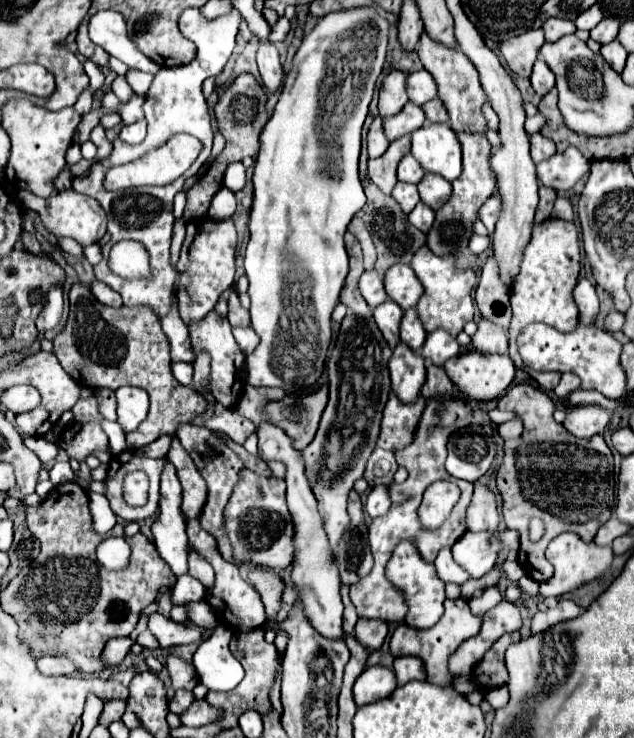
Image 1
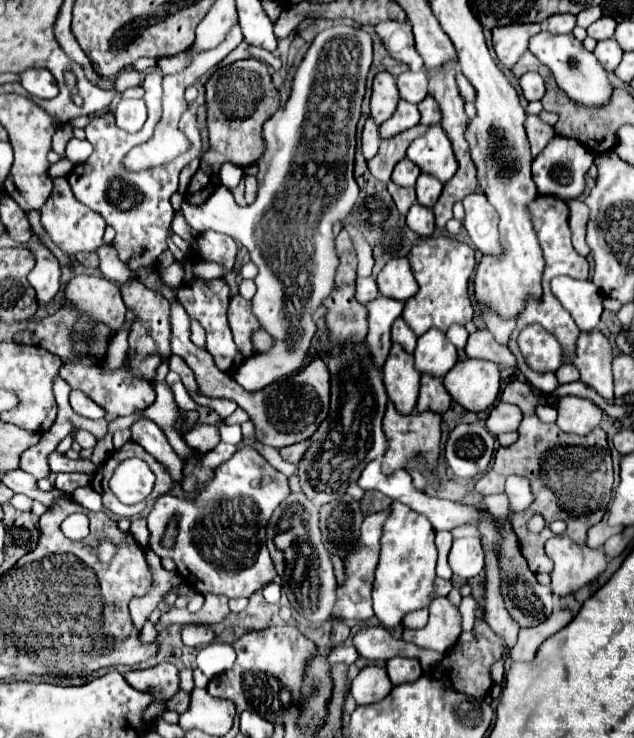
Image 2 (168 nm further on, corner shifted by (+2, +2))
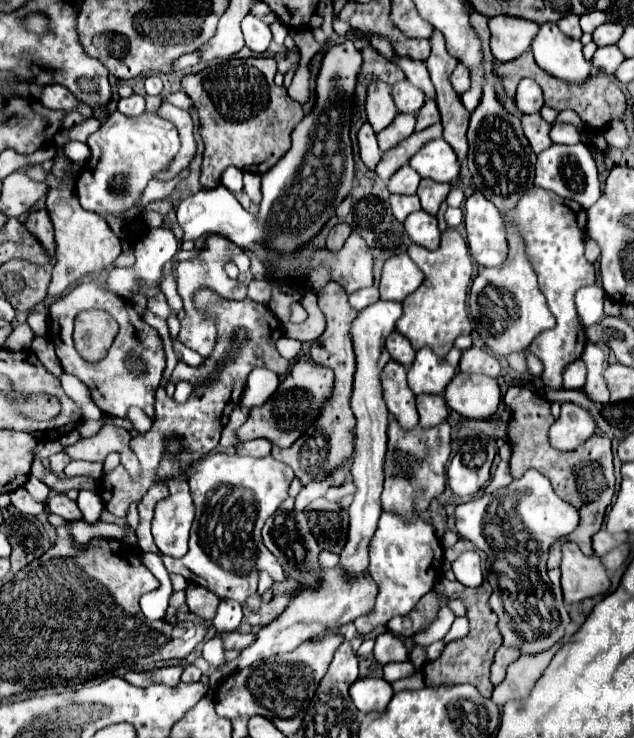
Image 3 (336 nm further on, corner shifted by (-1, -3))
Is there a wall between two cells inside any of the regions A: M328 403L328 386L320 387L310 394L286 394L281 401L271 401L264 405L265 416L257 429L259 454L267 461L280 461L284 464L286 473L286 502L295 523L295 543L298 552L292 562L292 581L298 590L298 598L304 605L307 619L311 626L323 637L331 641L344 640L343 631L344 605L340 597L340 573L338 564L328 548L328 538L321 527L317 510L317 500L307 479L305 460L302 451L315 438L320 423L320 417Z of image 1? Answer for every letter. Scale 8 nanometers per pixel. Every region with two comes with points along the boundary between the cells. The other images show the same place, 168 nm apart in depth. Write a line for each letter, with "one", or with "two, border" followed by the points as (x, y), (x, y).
A: two, border (265, 415), (292, 440), (292, 444), (301, 452)

